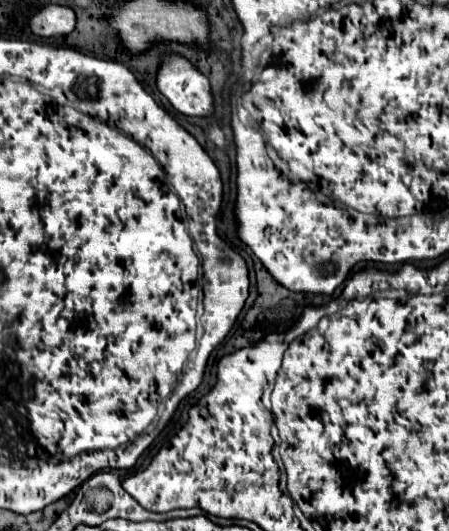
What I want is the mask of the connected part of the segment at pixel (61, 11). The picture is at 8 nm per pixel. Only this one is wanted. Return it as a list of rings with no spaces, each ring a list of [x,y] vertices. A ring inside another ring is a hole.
[[[47,5],[41,11],[37,11],[25,25],[31,29],[33,35],[61,37],[61,35],[69,35],[75,29],[77,17],[71,7]]]

